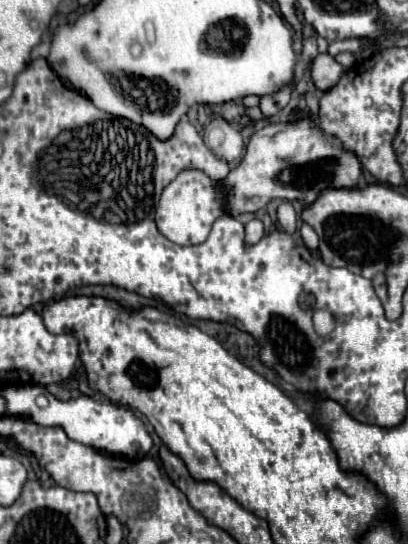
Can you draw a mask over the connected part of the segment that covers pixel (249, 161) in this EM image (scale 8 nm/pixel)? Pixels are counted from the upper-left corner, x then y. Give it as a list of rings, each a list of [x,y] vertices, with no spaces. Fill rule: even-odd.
[[[312,115],[290,123],[270,123],[258,129],[248,141],[242,163],[218,183],[226,193],[226,207],[232,215],[258,211],[272,199],[298,201],[310,207],[326,189],[360,187],[362,165],[354,151],[342,147],[340,141],[326,135]]]

